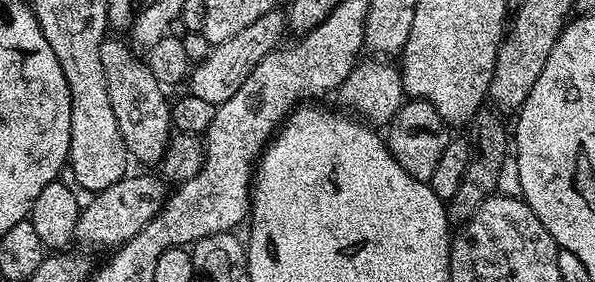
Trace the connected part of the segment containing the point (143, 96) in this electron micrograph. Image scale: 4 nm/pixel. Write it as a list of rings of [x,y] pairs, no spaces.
[[[107,35],[100,46],[102,66],[105,67],[105,76],[108,96],[111,99],[112,110],[120,128],[125,148],[129,155],[144,164],[159,163],[167,142],[172,135],[170,122],[170,102],[164,96],[163,85],[148,70],[143,61],[131,58],[125,50],[127,45],[115,40],[113,35]]]

